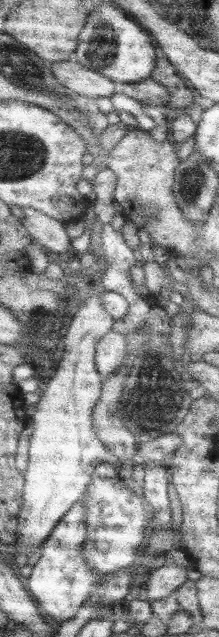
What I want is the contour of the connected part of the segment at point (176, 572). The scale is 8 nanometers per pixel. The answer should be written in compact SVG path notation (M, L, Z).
M175 563L150 570L151 574L144 588L143 597L152 603L173 595L187 580L186 571L186 567Z

